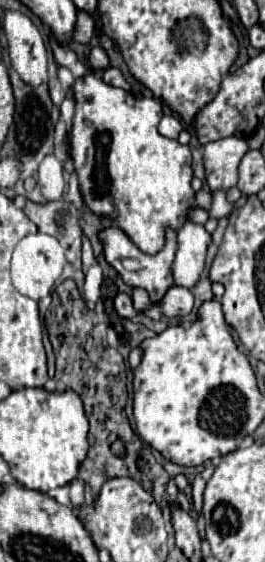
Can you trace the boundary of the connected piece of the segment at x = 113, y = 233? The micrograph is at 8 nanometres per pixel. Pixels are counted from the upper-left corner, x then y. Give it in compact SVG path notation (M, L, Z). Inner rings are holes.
M115 225L103 229L99 233L99 241L103 245L103 253L105 253L107 263L121 275L121 279L129 287L143 287L149 293L151 303L159 303L163 293L167 293L167 289L173 285L171 261L175 257L175 249L177 249L177 231L173 231L173 229L165 231L165 247L157 255L147 255L147 253L139 251L137 245Z

